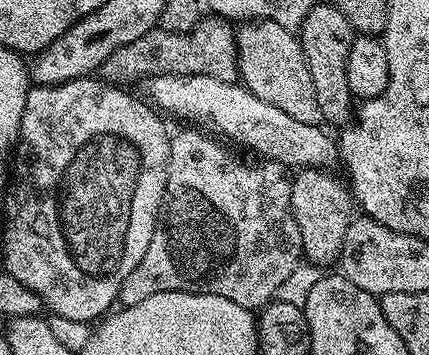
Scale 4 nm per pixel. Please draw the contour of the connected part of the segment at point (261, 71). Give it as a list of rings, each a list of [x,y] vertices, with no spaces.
[[[251,19],[240,25],[243,26],[238,26],[235,46],[239,52],[237,73],[242,84],[246,85],[249,91],[253,91],[253,95],[257,95],[257,99],[265,99],[269,103],[273,103],[273,107],[281,107],[281,111],[285,111],[285,115],[290,115],[301,123],[319,125],[323,121],[321,107],[317,107],[317,94],[313,91],[313,78],[309,76],[309,63],[305,63],[305,51],[301,47],[298,36],[292,30],[281,27],[281,23],[272,21]]]

